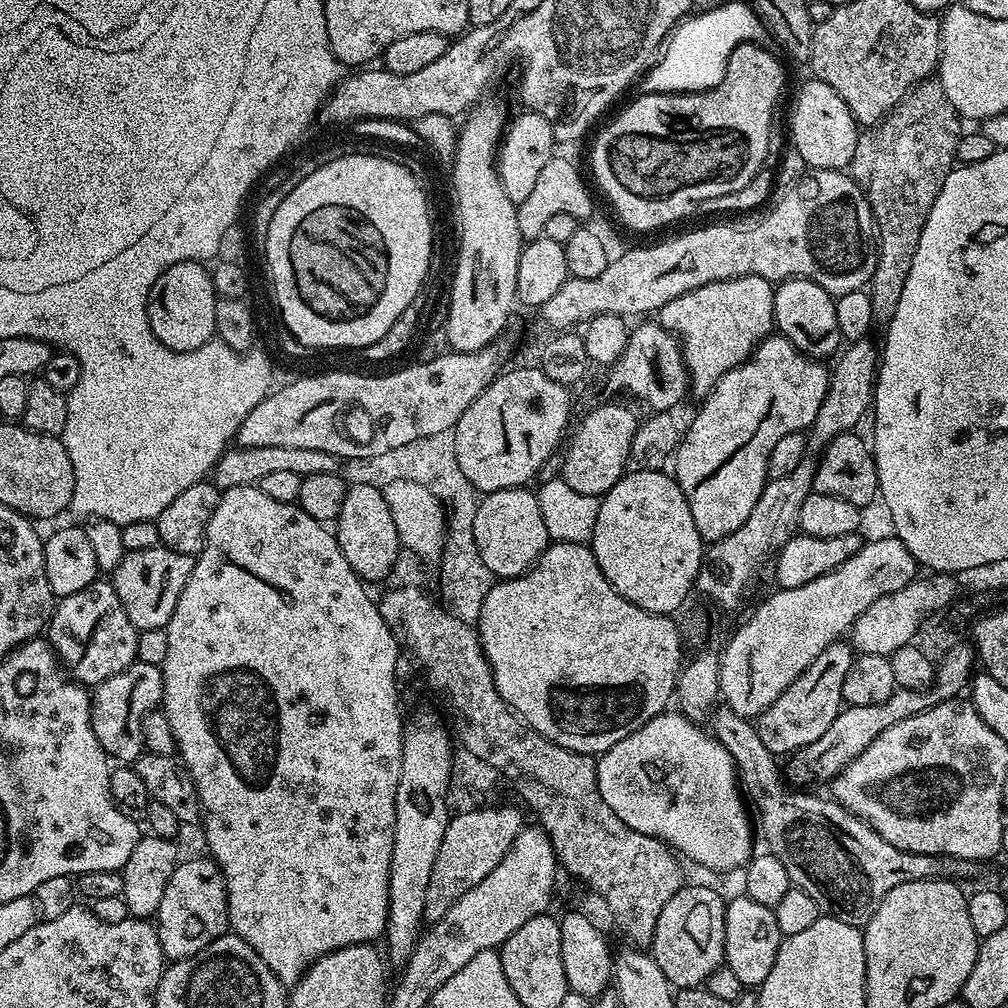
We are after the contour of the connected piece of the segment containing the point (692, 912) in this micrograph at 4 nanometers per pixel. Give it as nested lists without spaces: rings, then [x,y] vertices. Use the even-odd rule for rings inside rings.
[[[704,884],[682,887],[658,914],[650,953],[673,989],[698,988],[707,985],[710,974],[724,964],[726,922],[724,921],[725,897],[720,897]]]

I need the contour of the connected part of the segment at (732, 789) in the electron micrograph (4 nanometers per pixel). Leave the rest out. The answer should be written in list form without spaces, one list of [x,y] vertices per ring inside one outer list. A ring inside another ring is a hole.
[[[679,711],[661,712],[659,716],[650,718],[650,722],[634,730],[634,734],[622,738],[622,742],[614,742],[610,750],[599,753],[596,773],[602,802],[606,802],[606,806],[610,806],[610,810],[614,810],[614,814],[618,814],[622,822],[626,822],[626,826],[664,841],[685,861],[693,860],[704,868],[724,872],[727,868],[739,869],[747,865],[753,855],[754,824],[753,821],[752,824],[748,821],[749,809],[738,787],[736,763],[715,736],[705,731],[701,725],[690,722]]]

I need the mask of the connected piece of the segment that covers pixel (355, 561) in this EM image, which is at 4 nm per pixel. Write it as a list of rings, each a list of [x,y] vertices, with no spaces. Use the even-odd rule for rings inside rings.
[[[374,485],[349,487],[346,502],[342,502],[342,510],[334,522],[334,535],[342,554],[346,554],[346,562],[350,562],[350,566],[361,580],[387,581],[402,549],[398,530],[394,530],[390,506],[386,506],[386,498],[379,487]]]

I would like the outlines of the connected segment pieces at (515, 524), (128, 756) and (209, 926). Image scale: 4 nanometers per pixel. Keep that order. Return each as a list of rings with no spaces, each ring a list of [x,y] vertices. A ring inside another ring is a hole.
[[[527,487],[487,493],[477,506],[473,536],[482,562],[496,578],[523,576],[550,543],[542,523],[542,510],[538,510],[538,498]]]
[[[139,662],[95,685],[91,693],[92,725],[102,750],[113,761],[128,766],[140,759],[144,747],[144,719],[157,711],[164,699],[160,668]]]
[[[196,856],[193,860],[181,859],[177,863],[174,874],[170,874],[170,882],[166,882],[160,909],[156,911],[156,933],[169,961],[190,958],[229,931],[224,875],[215,860],[204,856]]]

